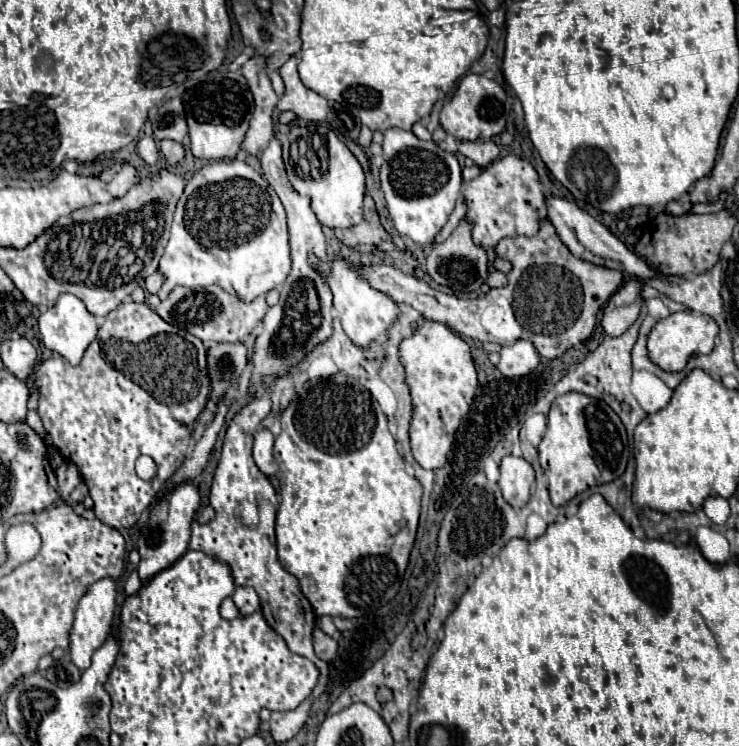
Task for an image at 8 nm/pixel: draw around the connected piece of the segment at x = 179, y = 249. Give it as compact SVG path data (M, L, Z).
M212 162L194 172L184 188L184 194L176 206L170 240L160 258L158 270L166 276L158 296L164 300L176 286L222 286L234 292L240 300L252 302L254 298L280 286L290 274L290 246L286 214L280 198L268 186L268 182L246 162Z

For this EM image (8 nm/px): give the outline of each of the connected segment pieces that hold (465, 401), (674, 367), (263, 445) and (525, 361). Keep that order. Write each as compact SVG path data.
M424 318L418 322L412 338L402 340L400 360L406 368L406 382L414 404L410 428L414 460L424 470L442 468L452 448L454 434L468 414L478 388L470 346L448 326Z
M676 312L670 314L664 320L658 320L658 324L648 334L648 358L656 366L660 366L666 372L680 372L686 368L688 360L692 356L710 354L714 348L714 340L718 336L718 324L704 314L692 314L692 312Z
M258 430L256 438L254 438L252 456L254 456L254 462L260 468L260 472L268 478L278 472L278 462L272 456L272 446L274 446L274 436L268 430Z
M516 340L510 346L504 346L500 350L500 362L498 370L506 378L518 378L528 376L536 366L540 364L540 354L528 340Z

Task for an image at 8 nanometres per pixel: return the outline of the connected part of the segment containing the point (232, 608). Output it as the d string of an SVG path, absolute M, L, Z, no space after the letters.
M226 598L226 600L222 602L222 606L220 606L220 614L222 614L226 620L234 620L234 618L240 616L236 604L234 604L230 598Z

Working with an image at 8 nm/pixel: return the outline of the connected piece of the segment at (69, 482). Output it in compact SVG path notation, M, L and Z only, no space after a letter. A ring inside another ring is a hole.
M64 462L56 470L56 476L58 476L58 490L60 490L62 500L66 500L68 494L82 482L82 474L76 466L72 466L72 462Z

